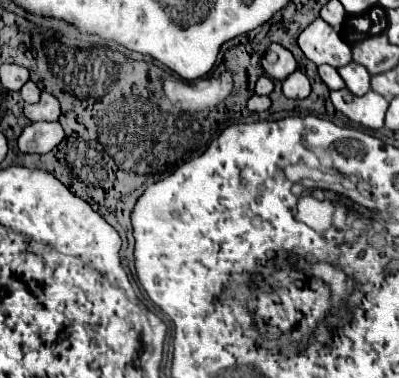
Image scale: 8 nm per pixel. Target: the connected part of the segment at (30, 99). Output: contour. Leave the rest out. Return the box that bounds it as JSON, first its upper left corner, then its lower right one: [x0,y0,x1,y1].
[19,81,41,103]

